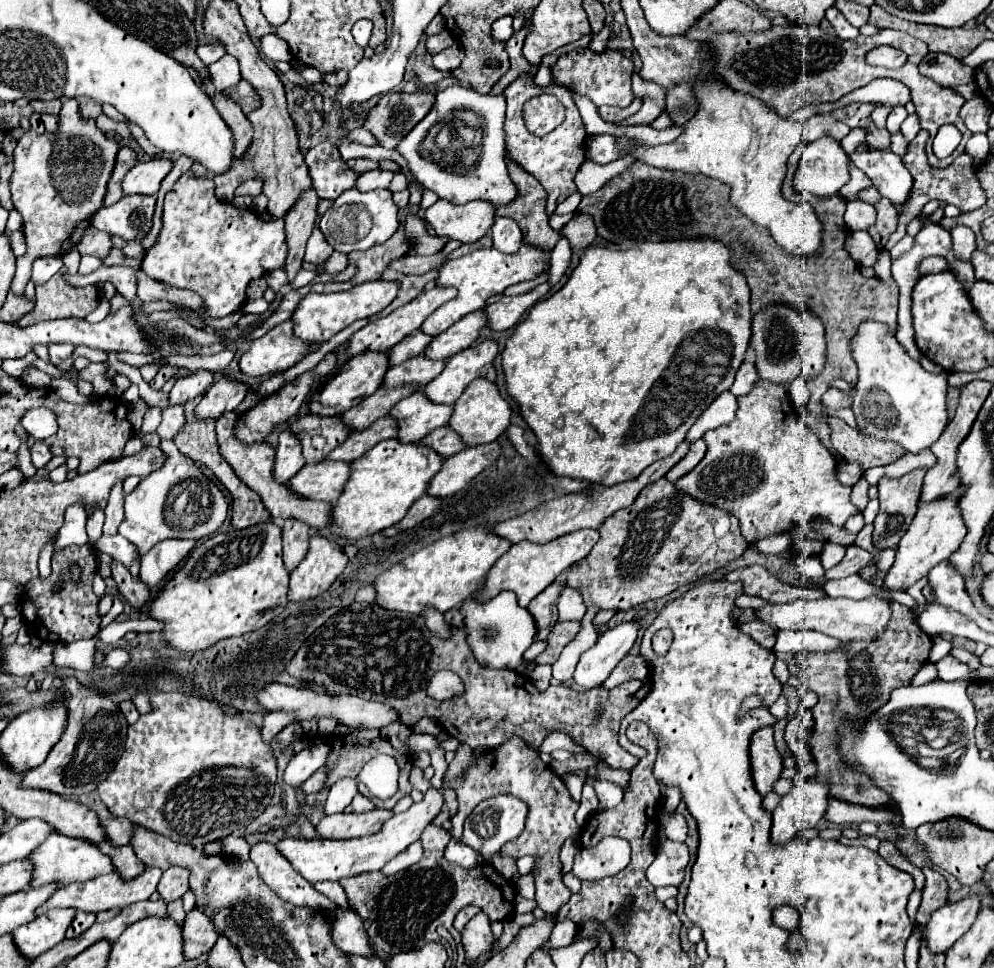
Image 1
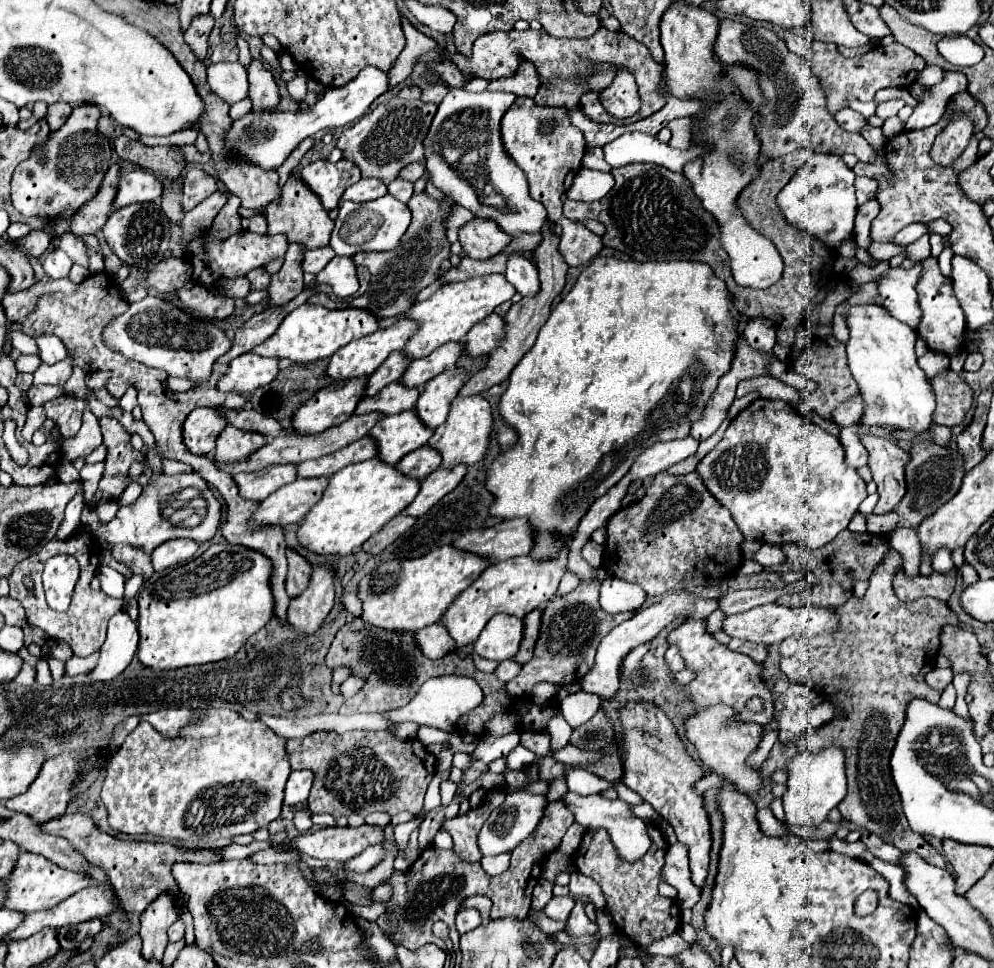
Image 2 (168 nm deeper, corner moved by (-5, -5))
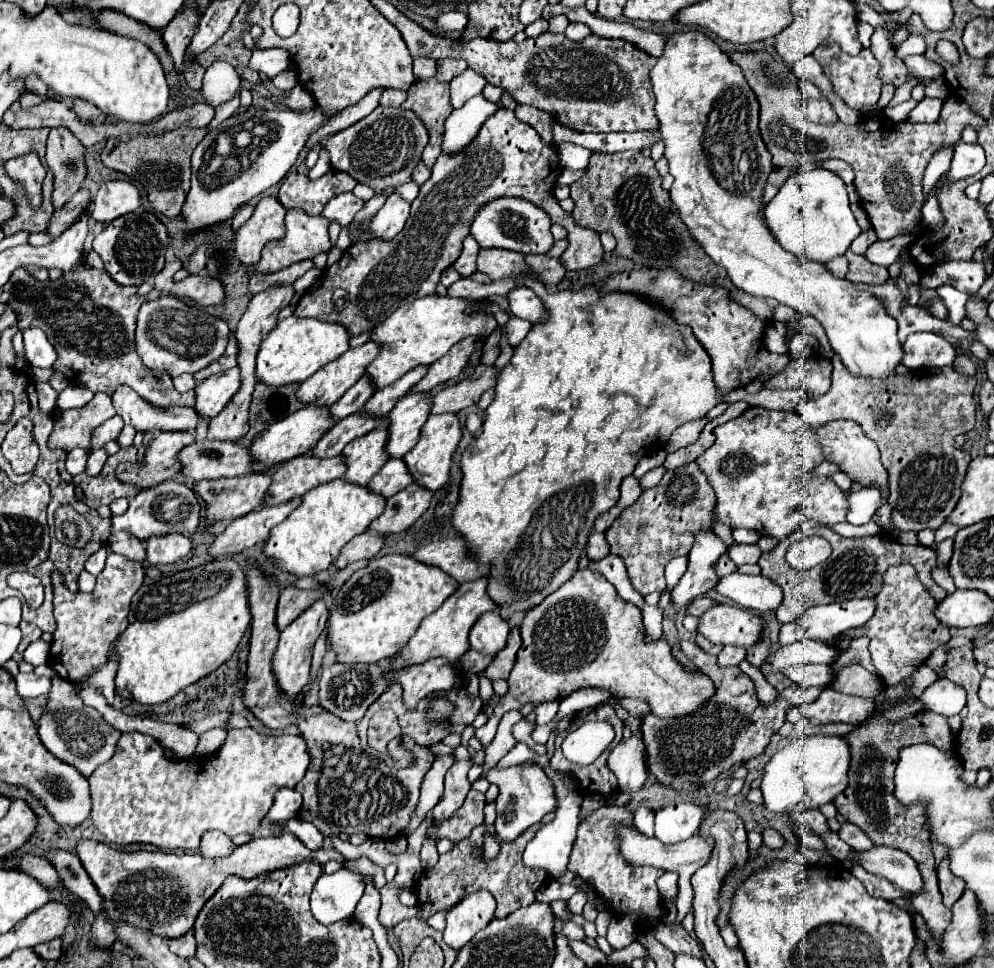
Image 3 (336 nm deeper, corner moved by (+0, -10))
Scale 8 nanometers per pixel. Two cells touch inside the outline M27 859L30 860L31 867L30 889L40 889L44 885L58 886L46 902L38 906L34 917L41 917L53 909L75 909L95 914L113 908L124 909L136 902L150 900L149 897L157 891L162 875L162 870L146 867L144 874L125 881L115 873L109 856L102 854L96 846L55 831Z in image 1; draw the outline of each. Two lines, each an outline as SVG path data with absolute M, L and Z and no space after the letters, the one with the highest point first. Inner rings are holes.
M55 831L39 844L27 859L30 860L31 867L30 889L40 889L40 886L44 885L68 886L114 872L109 856L102 854L96 846L87 841L63 836Z
M146 867L145 873L133 878L130 881L125 881L114 872L97 876L86 882L77 882L72 885L57 887L55 892L46 899L45 903L41 903L35 911L34 917L41 917L42 914L50 912L53 909L75 909L87 913L103 912L113 908L126 908L142 902L150 900L149 897L156 893L158 882L161 879L162 870L156 867Z

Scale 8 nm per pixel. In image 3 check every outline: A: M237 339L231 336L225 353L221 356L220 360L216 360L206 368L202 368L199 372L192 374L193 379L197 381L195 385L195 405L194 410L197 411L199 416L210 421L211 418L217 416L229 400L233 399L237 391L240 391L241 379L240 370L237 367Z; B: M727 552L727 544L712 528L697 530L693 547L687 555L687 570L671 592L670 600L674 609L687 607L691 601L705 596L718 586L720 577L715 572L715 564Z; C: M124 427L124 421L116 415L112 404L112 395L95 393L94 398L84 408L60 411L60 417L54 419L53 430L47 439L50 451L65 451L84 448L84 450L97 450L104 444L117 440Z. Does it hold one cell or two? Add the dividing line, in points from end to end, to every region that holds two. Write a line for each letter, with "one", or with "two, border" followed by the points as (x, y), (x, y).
A: two, border (236, 366), (218, 371), (197, 383)
B: one
C: two, border (116, 415), (101, 423), (91, 433), (92, 449)

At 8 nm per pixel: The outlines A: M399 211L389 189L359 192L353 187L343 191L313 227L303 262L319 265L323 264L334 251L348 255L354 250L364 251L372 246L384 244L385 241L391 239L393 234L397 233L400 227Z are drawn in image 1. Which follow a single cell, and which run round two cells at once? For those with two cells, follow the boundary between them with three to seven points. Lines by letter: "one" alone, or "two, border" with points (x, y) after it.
A: two, border (317, 224), (324, 239), (334, 250)

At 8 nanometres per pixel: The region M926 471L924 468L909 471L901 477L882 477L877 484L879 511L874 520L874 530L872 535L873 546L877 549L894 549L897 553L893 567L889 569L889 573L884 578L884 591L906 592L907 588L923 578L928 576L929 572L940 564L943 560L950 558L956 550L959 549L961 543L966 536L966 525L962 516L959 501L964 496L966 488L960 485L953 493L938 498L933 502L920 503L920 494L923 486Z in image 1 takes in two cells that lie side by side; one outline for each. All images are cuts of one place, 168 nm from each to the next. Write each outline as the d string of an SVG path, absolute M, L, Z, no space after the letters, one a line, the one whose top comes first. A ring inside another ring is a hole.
M924 468L909 471L901 477L882 477L877 484L879 511L874 520L874 530L872 535L873 546L877 549L896 549L898 548L901 537L905 535L907 527L910 526L920 503L920 494L923 486L926 471Z
M960 485L953 493L943 498L938 498L933 502L919 503L910 526L907 527L905 535L899 541L893 567L889 569L889 573L884 578L885 582L882 586L884 591L906 592L914 582L923 576L928 576L936 564L950 558L959 549L966 536L966 525L961 507L959 507L959 501L965 491L965 486Z

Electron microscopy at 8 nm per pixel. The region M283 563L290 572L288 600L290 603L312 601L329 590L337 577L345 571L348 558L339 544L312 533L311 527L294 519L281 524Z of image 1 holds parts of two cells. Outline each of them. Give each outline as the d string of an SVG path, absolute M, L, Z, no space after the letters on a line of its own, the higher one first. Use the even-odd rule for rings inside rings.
M294 519L285 520L281 524L283 563L285 568L292 573L305 558L308 548L311 527L304 522Z
M312 533L309 550L296 570L290 573L290 603L312 601L329 590L345 571L348 558L339 544Z

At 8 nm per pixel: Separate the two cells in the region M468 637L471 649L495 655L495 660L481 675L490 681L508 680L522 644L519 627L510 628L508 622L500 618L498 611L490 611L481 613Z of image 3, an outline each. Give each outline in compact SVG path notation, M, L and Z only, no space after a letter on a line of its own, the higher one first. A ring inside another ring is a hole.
M498 611L481 613L469 632L469 647L486 655L496 655L505 648L510 627Z
M510 628L509 637L505 648L495 655L495 660L482 671L481 675L490 681L508 680L516 664L516 654L522 644L518 628Z

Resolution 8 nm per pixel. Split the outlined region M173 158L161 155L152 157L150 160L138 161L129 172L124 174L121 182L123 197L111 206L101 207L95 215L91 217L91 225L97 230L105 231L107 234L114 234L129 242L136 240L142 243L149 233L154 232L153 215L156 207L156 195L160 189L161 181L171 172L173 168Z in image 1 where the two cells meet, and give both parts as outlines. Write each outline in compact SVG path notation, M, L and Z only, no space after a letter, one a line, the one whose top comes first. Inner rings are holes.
M161 155L150 160L138 161L121 182L123 195L157 195L161 181L171 172L173 158Z
M123 195L118 202L97 210L95 215L91 217L91 225L97 228L97 230L105 231L107 234L119 236L119 238L122 238L125 242L136 240L142 243L149 233L154 232L152 226L156 207L155 200L156 195Z

